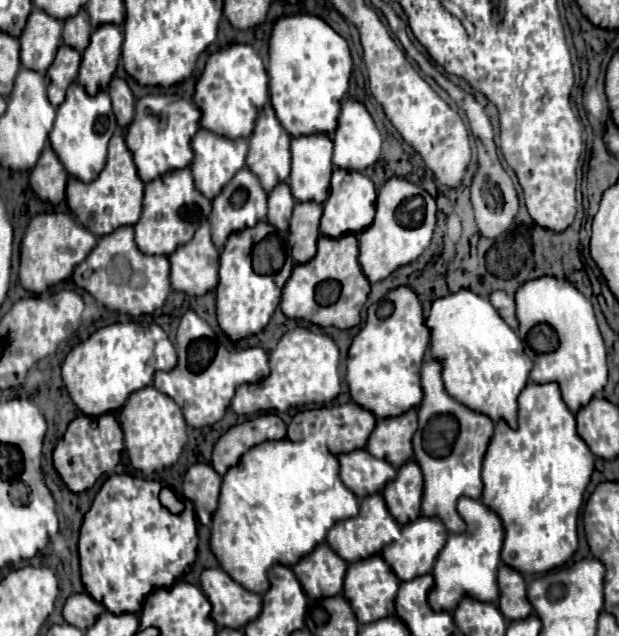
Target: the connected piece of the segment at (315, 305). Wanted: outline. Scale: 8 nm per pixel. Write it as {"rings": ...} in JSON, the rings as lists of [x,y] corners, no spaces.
{"rings":[[[354,234],[340,238],[318,238],[318,250],[306,264],[296,264],[290,280],[284,284],[280,308],[288,318],[310,320],[318,326],[352,328],[360,322],[360,310],[370,292],[370,282],[358,264],[358,240]]]}

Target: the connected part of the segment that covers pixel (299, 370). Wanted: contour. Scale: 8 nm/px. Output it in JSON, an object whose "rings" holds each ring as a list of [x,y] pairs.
{"rings":[[[308,328],[288,330],[274,352],[270,354],[270,376],[256,384],[240,384],[232,400],[232,408],[238,414],[254,412],[286,412],[292,406],[326,404],[340,394],[338,376],[338,346],[328,334],[312,332]]]}

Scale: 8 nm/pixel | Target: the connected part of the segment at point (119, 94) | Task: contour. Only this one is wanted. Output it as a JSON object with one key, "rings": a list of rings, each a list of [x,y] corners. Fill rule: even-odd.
{"rings":[[[112,78],[108,84],[108,94],[112,98],[112,110],[120,128],[126,128],[134,116],[134,96],[122,78]]]}

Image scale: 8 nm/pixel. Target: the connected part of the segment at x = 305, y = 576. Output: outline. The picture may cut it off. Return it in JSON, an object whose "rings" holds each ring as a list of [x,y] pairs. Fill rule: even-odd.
{"rings":[[[326,542],[318,544],[310,556],[304,556],[292,568],[302,584],[302,590],[312,600],[336,596],[342,592],[346,562]]]}

